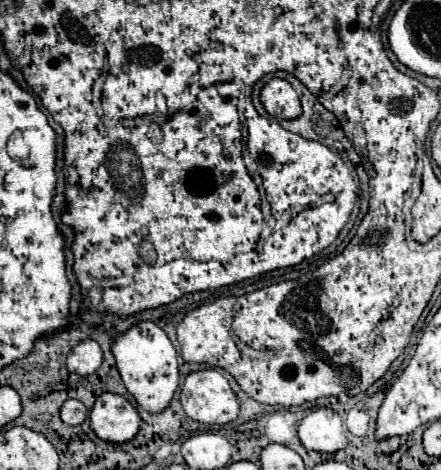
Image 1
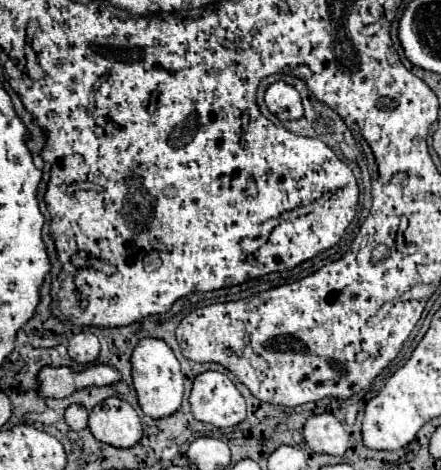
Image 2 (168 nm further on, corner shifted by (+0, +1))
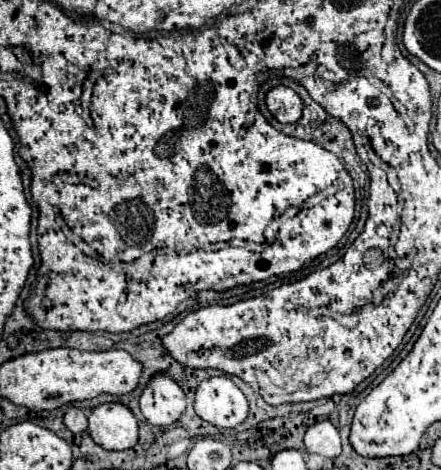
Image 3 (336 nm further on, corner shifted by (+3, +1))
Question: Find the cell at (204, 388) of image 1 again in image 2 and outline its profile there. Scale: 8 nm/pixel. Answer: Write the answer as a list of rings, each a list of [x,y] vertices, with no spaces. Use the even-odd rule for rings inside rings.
[[[206,371],[194,379],[190,393],[192,415],[214,427],[232,427],[246,419],[246,401],[220,371]]]

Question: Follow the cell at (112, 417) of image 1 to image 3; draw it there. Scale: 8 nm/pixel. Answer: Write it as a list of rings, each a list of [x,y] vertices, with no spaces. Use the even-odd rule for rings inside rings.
[[[103,403],[89,413],[91,439],[111,451],[123,451],[137,443],[137,419],[121,403]]]

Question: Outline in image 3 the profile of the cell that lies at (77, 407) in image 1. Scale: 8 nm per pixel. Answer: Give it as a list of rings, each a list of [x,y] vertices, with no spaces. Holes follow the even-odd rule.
[[[69,407],[65,417],[63,417],[63,423],[69,431],[73,433],[81,433],[87,429],[87,415],[83,409],[77,409],[77,407]]]

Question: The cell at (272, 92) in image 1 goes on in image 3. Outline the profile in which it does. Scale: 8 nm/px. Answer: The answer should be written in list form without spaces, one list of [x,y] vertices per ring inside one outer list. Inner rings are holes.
[[[285,85],[273,87],[267,93],[265,103],[267,103],[267,109],[271,111],[271,115],[279,123],[295,123],[301,119],[303,101],[291,87],[285,87]]]

